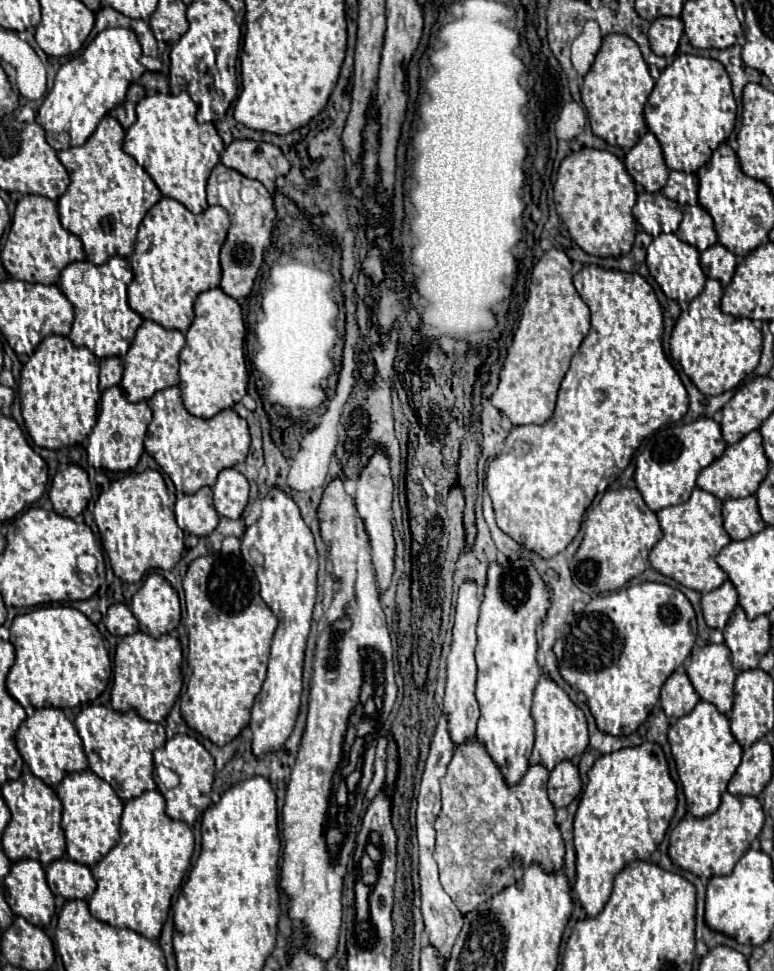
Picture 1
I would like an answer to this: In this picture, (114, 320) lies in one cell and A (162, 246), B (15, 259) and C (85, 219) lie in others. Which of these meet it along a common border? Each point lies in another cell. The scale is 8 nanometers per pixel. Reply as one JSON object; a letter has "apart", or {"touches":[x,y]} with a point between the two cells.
{"A":{"touches":[126,292]},"B":{"touches":[66,265]},"C":{"touches":[107,260]}}

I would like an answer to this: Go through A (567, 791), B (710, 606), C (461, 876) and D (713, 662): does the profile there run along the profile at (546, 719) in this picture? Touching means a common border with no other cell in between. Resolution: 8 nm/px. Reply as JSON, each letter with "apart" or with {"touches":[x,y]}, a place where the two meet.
{"A":{"touches":[560,762]},"B":"apart","C":{"touches":[541,764]},"D":"apart"}

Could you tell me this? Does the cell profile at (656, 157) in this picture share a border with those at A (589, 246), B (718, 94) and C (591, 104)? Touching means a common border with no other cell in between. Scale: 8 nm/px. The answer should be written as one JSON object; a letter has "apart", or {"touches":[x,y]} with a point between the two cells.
{"A":{"touches":[630,174]},"B":{"touches":[661,148]},"C":{"touches":[638,140]}}

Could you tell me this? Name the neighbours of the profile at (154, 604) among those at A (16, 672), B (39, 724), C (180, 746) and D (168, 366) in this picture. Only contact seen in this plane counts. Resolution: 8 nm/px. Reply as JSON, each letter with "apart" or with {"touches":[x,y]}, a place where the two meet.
{"A":"apart","B":"apart","C":"apart","D":"apart"}

